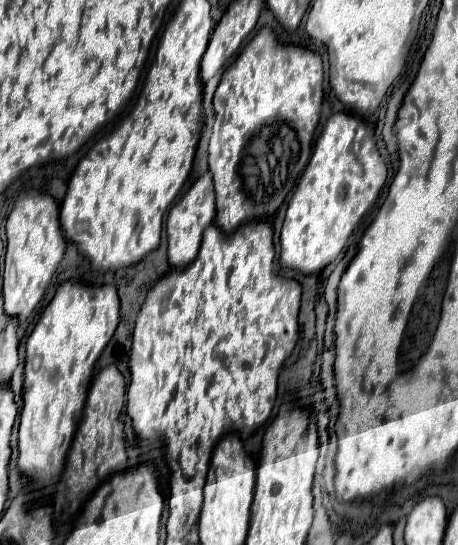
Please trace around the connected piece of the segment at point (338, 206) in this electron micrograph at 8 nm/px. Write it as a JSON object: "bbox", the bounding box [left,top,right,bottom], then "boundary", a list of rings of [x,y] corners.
{"bbox":[281,113,387,273],"boundary":[[[351,113],[331,115],[287,205],[281,229],[281,265],[301,273],[319,273],[335,261],[359,219],[375,203],[385,179],[387,167],[375,145],[373,127],[369,129]]]}

